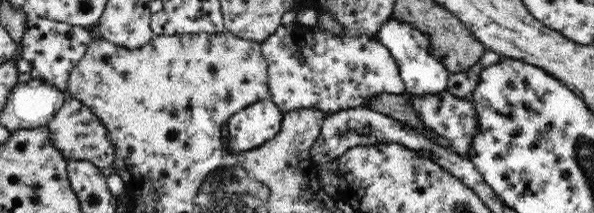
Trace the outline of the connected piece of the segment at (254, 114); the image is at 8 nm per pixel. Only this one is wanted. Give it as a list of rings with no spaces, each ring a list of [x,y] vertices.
[[[269,99],[237,111],[228,119],[225,148],[243,152],[269,141],[279,130],[284,114]]]

